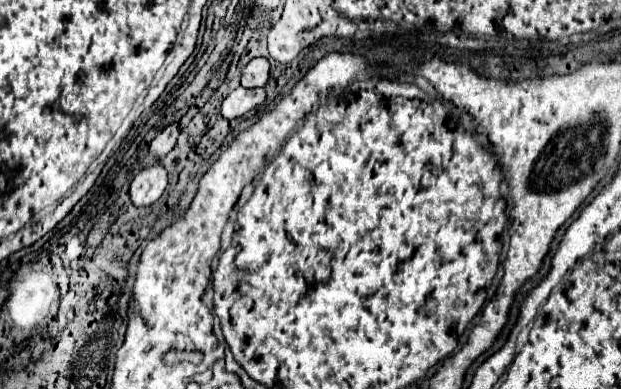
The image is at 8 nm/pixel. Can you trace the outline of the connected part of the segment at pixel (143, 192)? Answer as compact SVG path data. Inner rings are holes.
M151 165L141 169L129 187L131 201L135 207L147 207L155 203L167 187L167 171L163 165Z

